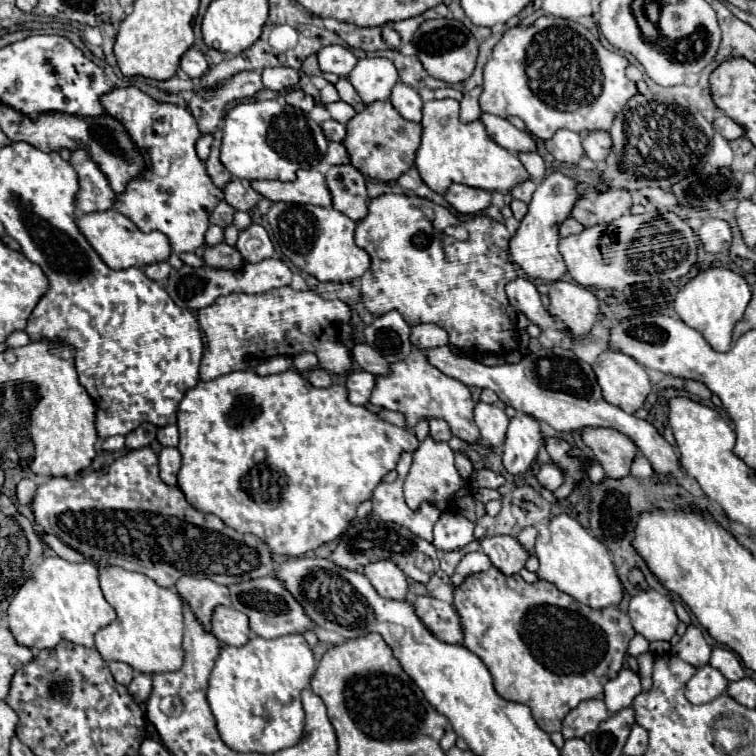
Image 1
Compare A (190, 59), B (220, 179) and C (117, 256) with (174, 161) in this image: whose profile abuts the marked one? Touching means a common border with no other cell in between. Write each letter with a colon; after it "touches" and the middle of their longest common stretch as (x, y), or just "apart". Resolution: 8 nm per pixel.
A: apart
B: touches (211, 178)
C: touches (141, 230)

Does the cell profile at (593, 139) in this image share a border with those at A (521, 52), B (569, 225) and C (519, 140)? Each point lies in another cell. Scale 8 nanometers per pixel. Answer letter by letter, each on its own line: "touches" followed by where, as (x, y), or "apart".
A: touches (596, 130)
B: apart
C: apart

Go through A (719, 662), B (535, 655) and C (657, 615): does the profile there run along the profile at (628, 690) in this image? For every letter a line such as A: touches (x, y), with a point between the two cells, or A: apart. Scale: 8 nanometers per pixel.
A: apart
B: touches (609, 680)
C: apart

